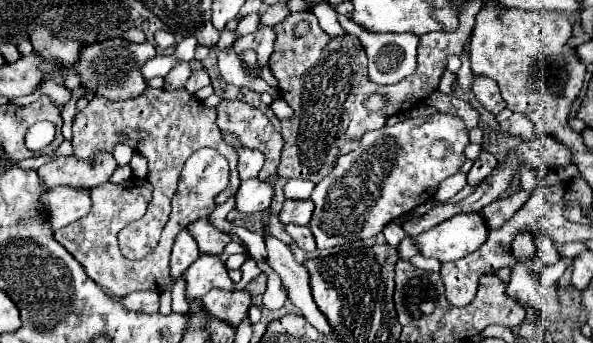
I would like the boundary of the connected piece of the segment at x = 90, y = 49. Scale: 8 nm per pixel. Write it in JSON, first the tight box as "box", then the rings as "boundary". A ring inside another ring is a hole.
{"box":[56,38,156,100],"boundary":[[[114,38],[114,40],[108,40],[108,42],[86,46],[82,50],[80,60],[78,60],[76,66],[72,66],[72,68],[60,68],[56,64],[56,68],[62,74],[70,74],[70,72],[82,74],[82,84],[86,88],[90,88],[92,92],[98,92],[98,94],[102,94],[102,96],[106,96],[110,100],[124,100],[124,98],[134,98],[134,96],[138,96],[138,94],[144,92],[146,80],[142,78],[142,74],[138,72],[138,68],[148,58],[154,58],[154,56],[156,56],[156,48],[150,42],[130,44],[130,42],[124,42],[120,38]]]}

